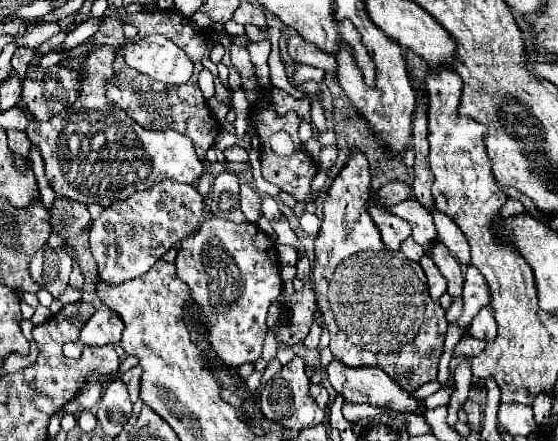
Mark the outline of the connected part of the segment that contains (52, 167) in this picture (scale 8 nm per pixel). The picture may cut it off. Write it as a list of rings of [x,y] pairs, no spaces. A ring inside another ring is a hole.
[[[100,45],[84,61],[80,95],[68,111],[40,121],[30,117],[26,135],[42,153],[46,177],[56,195],[76,199],[84,205],[98,203],[110,207],[128,193],[148,189],[162,179],[196,183],[202,175],[202,163],[196,157],[192,141],[174,129],[148,129],[136,123],[126,111],[106,97],[108,79],[116,75],[116,49]]]

